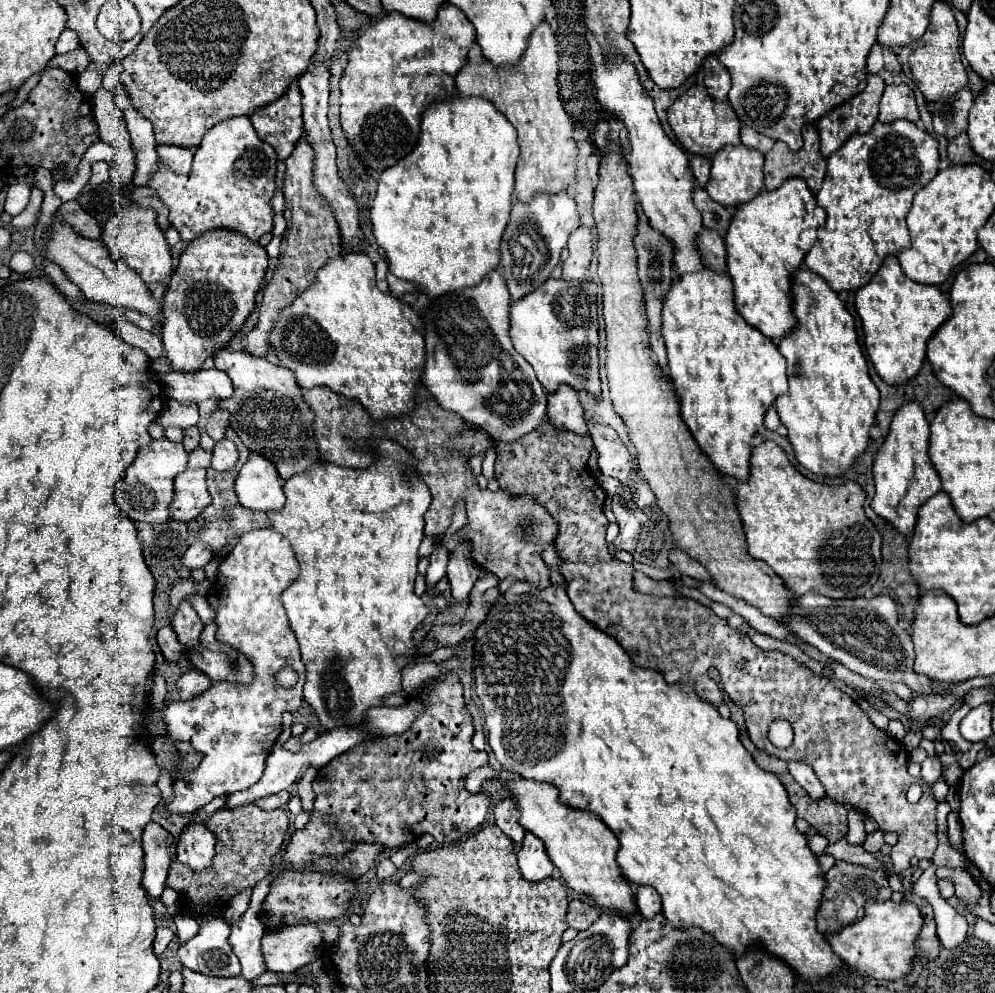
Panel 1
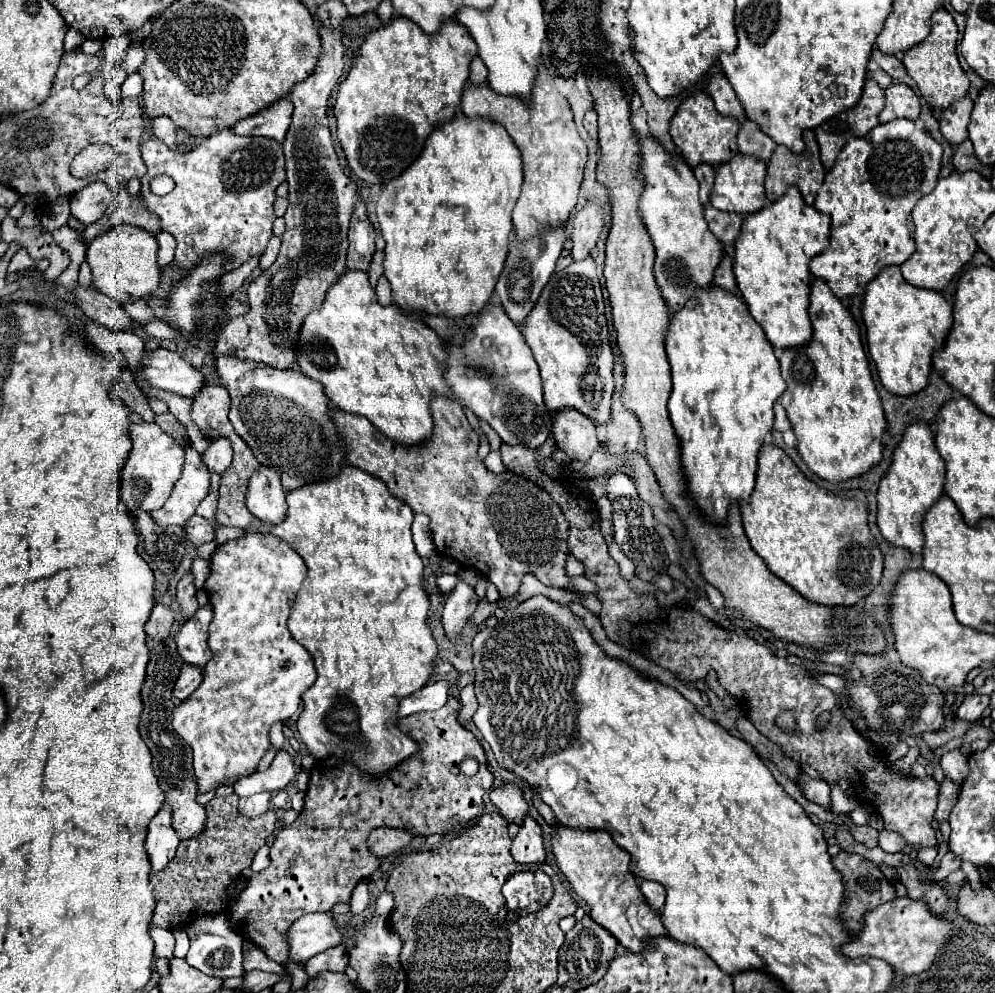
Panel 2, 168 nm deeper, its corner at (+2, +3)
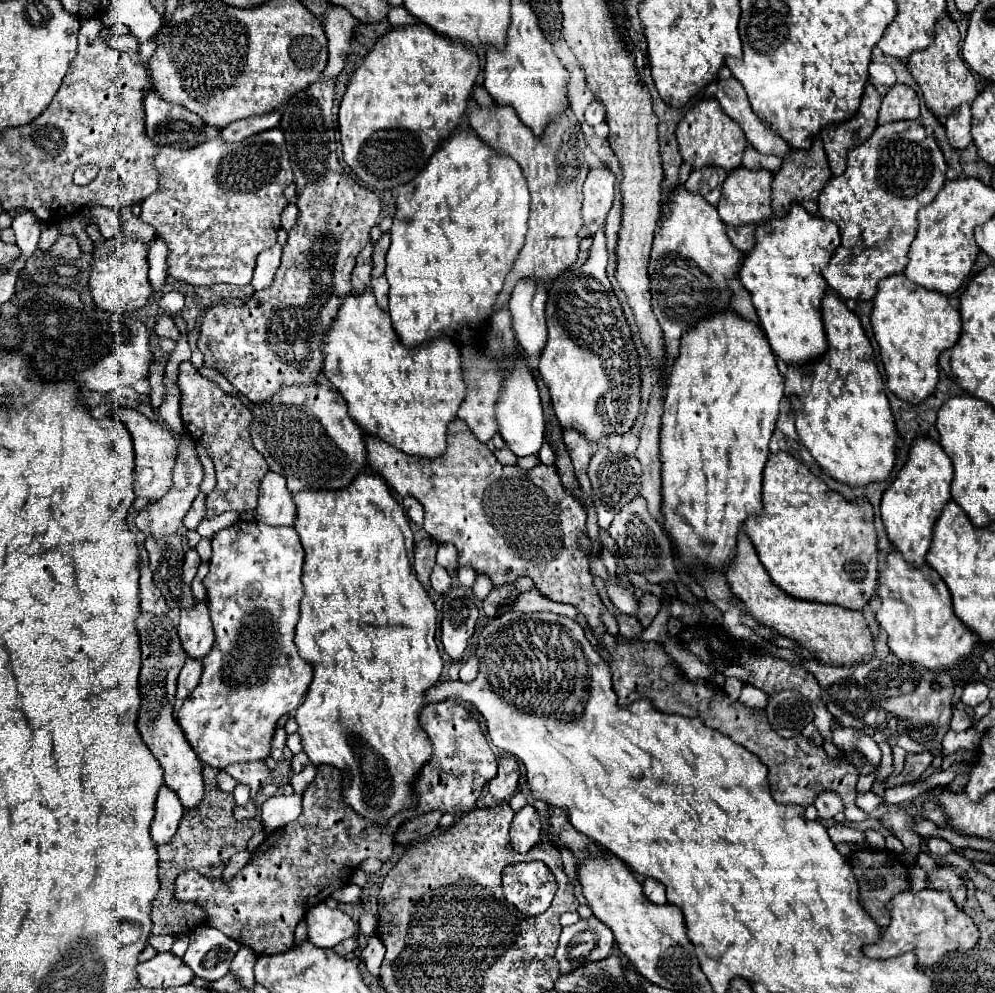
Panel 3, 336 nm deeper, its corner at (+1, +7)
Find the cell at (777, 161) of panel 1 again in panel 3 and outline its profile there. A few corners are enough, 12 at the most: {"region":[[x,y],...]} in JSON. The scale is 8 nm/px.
{"region":[[823,143],[789,151],[773,175],[777,217],[797,201],[817,213],[821,187],[831,179]]}

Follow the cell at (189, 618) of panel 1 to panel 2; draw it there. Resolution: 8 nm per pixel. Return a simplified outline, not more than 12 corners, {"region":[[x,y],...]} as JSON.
{"region":[[186,573],[178,581],[176,601],[190,619],[198,609],[194,575]]}

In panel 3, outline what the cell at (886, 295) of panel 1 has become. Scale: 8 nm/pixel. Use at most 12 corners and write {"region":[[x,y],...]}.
{"region":[[885,277],[871,325],[887,387],[935,391],[937,357],[961,333],[943,293]]}

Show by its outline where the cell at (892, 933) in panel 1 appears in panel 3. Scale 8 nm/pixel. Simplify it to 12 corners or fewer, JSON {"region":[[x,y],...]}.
{"region":[[905,891],[871,959],[913,953],[931,967],[975,947],[979,931],[949,893]]}

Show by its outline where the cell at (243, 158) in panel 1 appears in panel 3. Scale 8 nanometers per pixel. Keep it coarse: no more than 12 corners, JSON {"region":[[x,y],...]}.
{"region":[[281,129],[159,147],[167,275],[249,285],[293,183]]}

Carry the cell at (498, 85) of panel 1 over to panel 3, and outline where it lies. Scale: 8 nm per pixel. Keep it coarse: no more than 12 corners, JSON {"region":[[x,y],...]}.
{"region":[[511,105],[469,123],[511,155],[531,213],[513,279],[549,283],[579,253],[585,137],[567,111],[543,135]]}

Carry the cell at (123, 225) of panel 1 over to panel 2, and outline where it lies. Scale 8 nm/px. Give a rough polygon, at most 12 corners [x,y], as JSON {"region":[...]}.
{"region":[[132,225],[86,249],[94,287],[120,307],[160,281],[158,243]]}

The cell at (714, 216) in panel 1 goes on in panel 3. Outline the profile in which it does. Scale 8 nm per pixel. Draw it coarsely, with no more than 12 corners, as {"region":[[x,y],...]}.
{"region":[[753,223],[727,225],[727,237],[743,253],[755,243]]}

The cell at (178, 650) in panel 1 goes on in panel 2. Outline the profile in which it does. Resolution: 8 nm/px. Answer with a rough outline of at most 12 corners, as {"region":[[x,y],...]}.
{"region":[[156,603],[146,621],[148,637],[164,641],[174,623],[172,609]]}

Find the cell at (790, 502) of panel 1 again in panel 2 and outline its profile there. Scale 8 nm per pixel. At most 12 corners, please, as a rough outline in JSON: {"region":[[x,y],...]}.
{"region":[[784,449],[740,505],[752,549],[818,605],[882,577],[866,497],[842,501]]}

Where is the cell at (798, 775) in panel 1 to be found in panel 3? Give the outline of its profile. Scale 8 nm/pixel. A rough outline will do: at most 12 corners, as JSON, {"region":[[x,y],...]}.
{"region":[[821,791],[815,799],[819,819],[833,819],[845,809],[835,791]]}

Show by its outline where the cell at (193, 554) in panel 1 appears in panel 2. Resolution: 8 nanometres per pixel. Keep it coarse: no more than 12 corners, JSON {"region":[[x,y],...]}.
{"region":[[192,515],[184,525],[188,539],[198,547],[214,541],[214,525]]}

